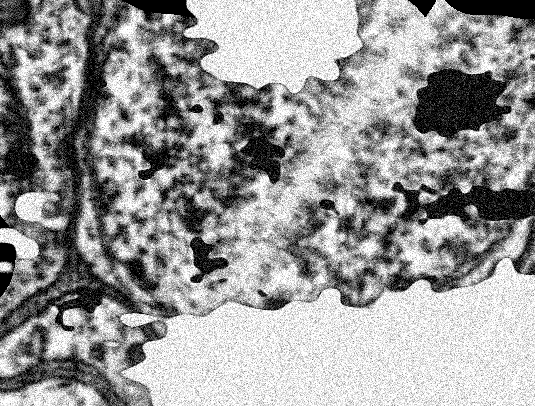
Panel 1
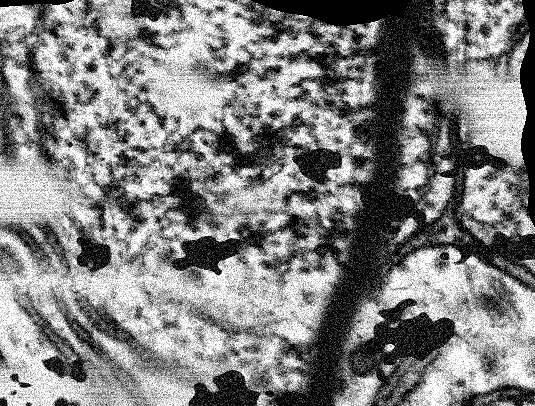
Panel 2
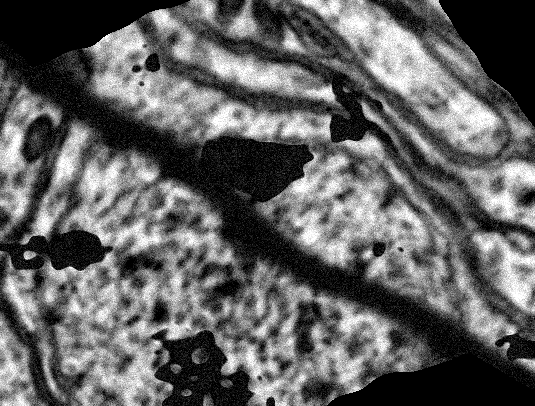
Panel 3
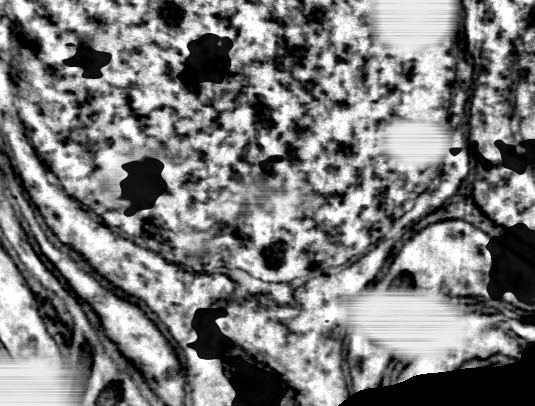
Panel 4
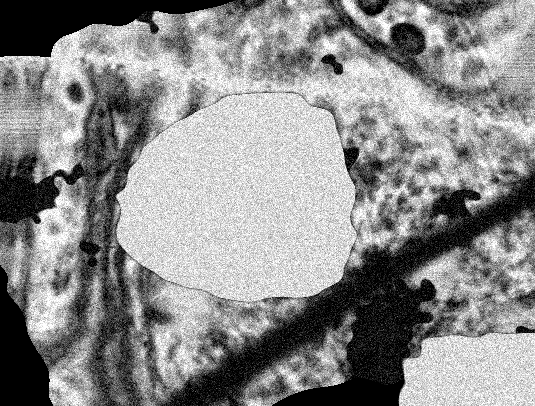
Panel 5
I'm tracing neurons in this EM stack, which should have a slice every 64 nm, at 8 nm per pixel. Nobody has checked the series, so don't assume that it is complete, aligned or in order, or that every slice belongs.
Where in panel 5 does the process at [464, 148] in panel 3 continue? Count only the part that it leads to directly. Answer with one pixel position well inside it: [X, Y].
[56, 215]

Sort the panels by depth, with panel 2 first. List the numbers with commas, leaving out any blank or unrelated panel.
2, 4, 1, 5, 3

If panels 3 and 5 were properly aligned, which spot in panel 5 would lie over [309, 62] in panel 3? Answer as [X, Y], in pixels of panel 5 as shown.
[124, 160]

